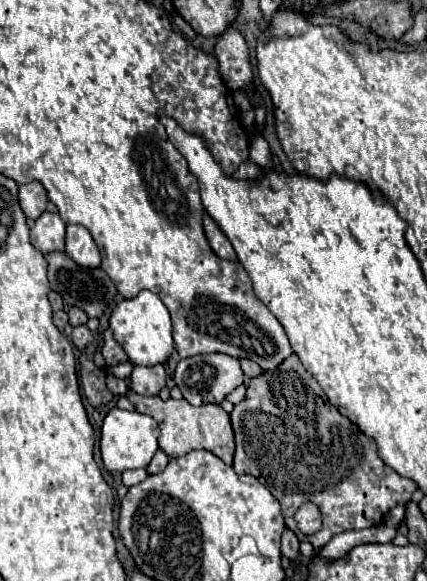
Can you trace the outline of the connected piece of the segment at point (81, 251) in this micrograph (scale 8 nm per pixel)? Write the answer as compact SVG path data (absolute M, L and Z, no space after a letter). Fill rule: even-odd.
M78 224L66 226L66 254L74 262L78 262L78 266L86 266L86 268L100 266L98 246L84 226L78 226Z

